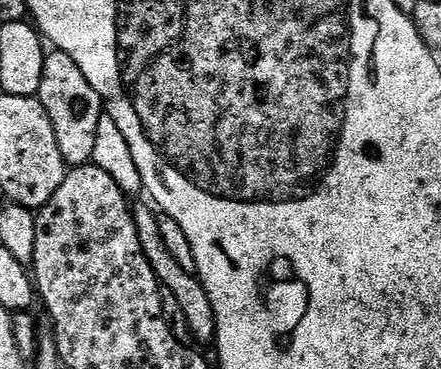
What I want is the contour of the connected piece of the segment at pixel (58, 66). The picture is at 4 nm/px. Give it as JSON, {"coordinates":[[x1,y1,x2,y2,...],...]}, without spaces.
{"coordinates":[[47,52,36,96,44,111,48,111,52,131,56,131,56,143,60,143,60,155,67,166,91,164,97,124,104,114,104,102,92,83,84,79,84,71,80,71,80,67,76,67,74,60,66,53]]}

